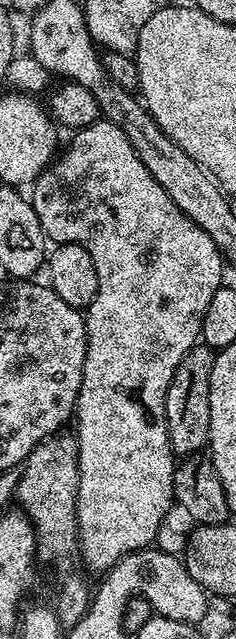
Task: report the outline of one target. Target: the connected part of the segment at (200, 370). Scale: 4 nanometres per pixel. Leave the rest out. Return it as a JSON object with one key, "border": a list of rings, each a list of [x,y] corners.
{"border":[[[204,343],[192,345],[175,367],[165,400],[165,426],[169,432],[169,446],[178,458],[197,455],[209,444],[211,431],[211,367],[217,353]]]}

